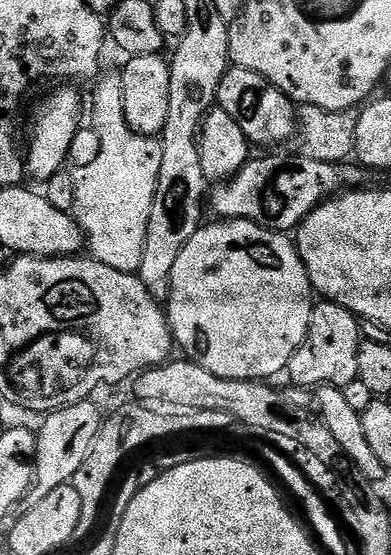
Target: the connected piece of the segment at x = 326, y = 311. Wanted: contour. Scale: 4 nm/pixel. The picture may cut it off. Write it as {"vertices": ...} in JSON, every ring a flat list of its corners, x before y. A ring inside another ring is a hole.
{"vertices":[[319,300,312,311,308,335,296,355,292,355,288,366,291,386,307,391,320,385,335,385,337,389,343,389,348,383,358,380,356,355,362,340,359,318,351,309,340,307,335,301]]}

